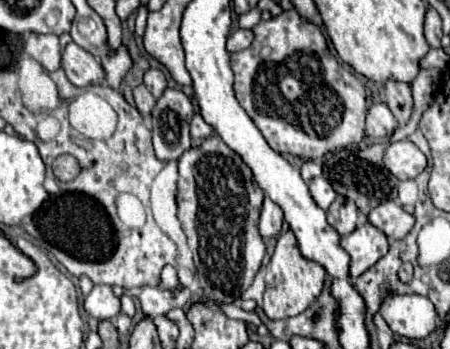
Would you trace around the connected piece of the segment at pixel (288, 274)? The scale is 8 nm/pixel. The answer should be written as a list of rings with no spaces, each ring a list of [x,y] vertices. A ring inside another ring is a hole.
[[[280,234],[276,250],[266,266],[266,292],[264,292],[264,312],[272,320],[284,320],[304,312],[322,292],[326,272],[314,262],[306,262],[298,250],[294,234]]]

